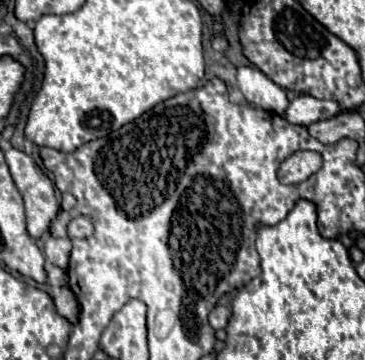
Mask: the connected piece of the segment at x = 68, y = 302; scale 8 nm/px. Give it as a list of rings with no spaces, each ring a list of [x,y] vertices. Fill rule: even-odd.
[[[65,285],[65,287],[61,287],[61,289],[55,293],[53,301],[55,301],[55,307],[57,307],[59,315],[65,315],[71,323],[75,323],[75,321],[77,321],[77,315],[79,315],[77,299],[75,299],[75,295],[71,293],[71,289],[69,289],[67,285]]]

